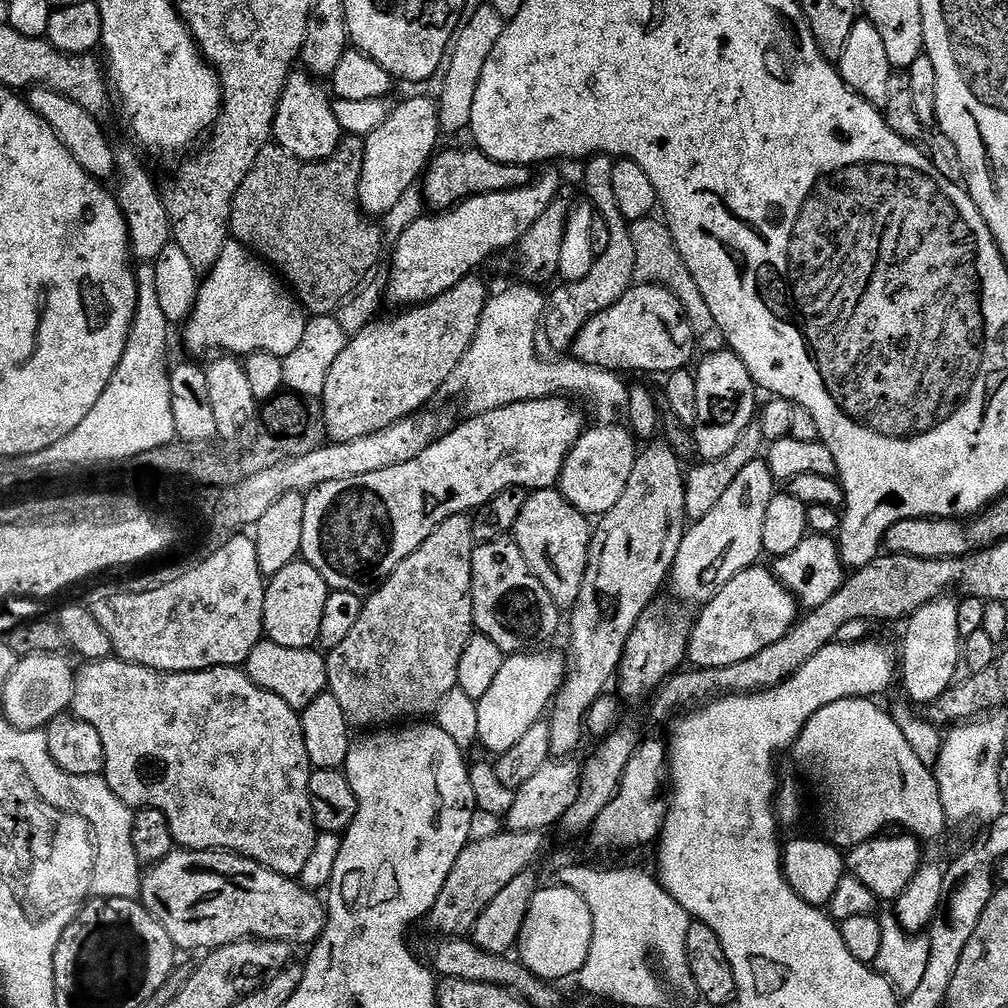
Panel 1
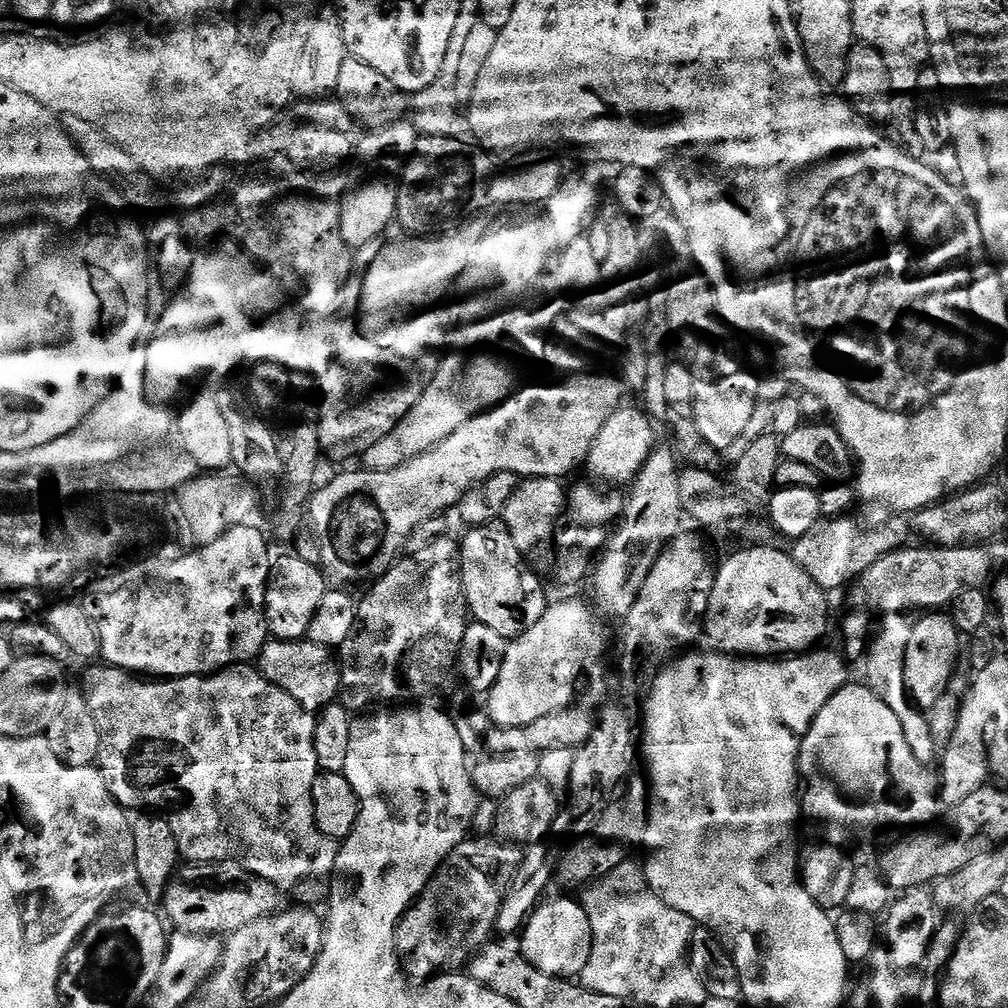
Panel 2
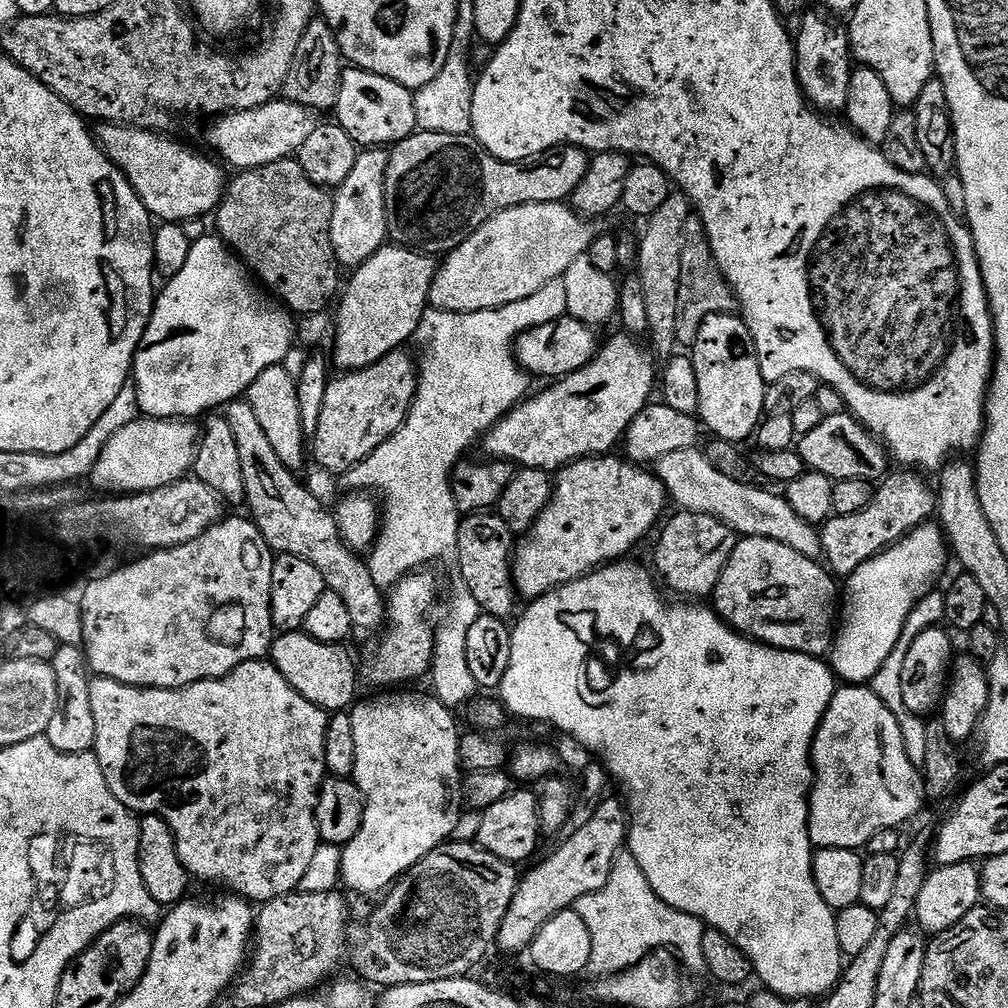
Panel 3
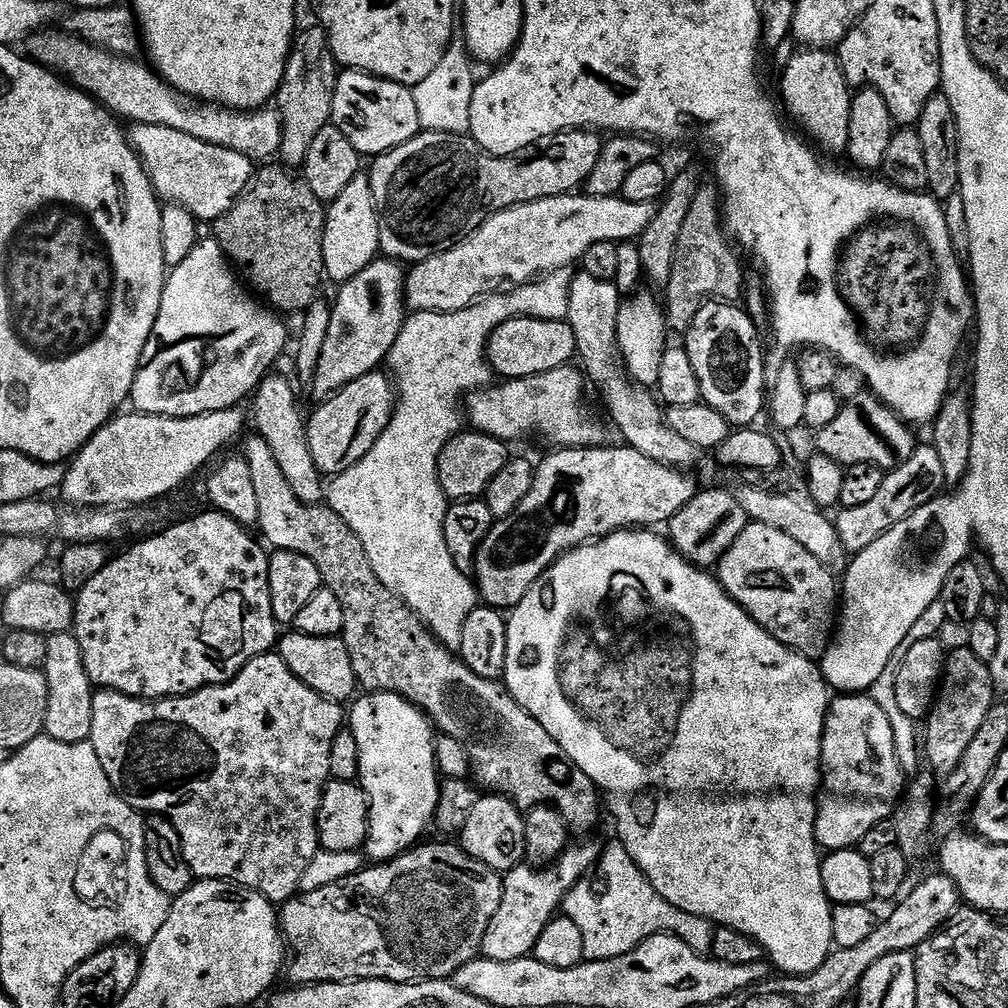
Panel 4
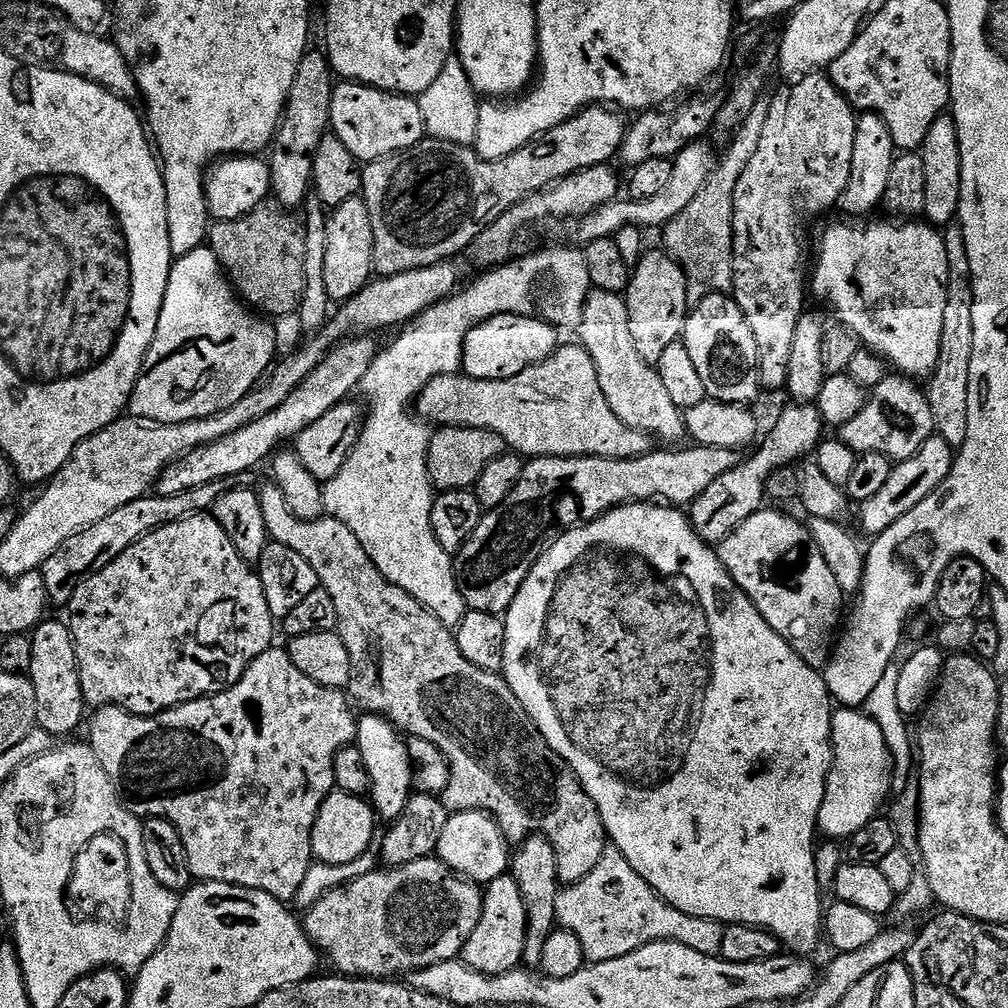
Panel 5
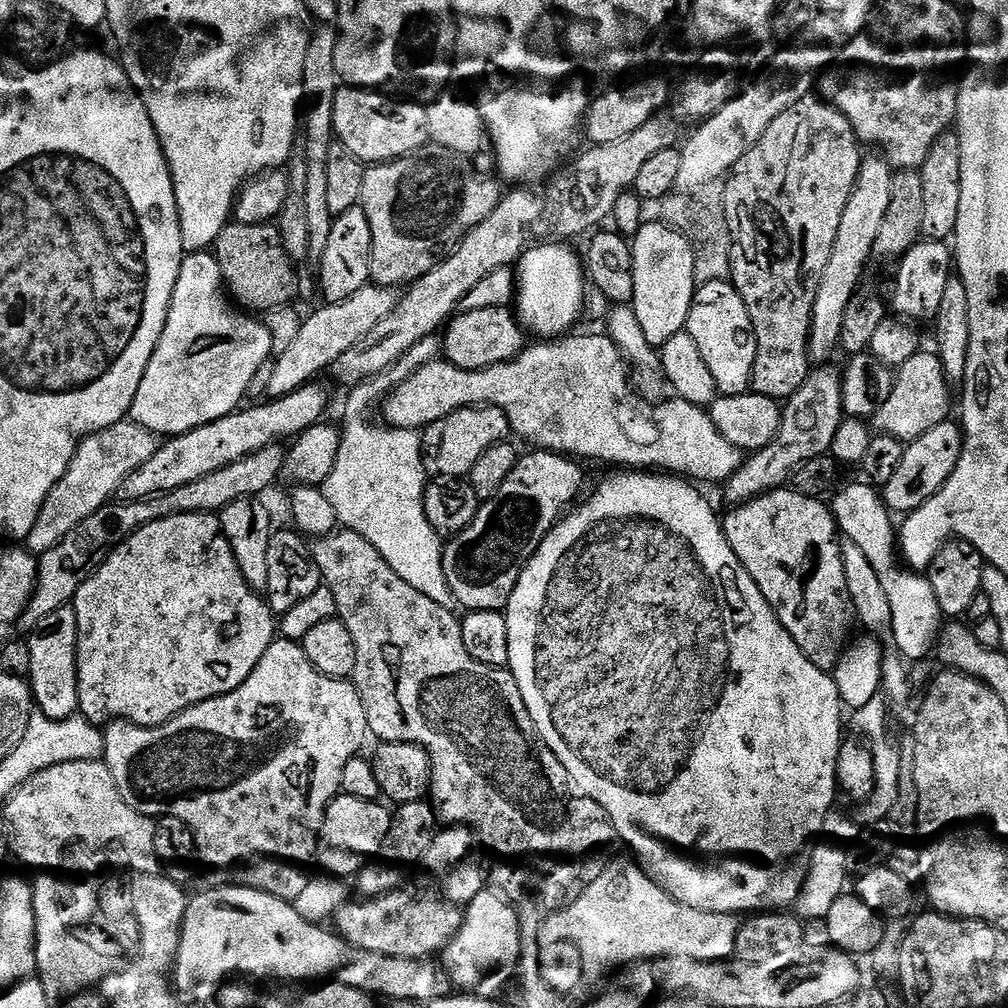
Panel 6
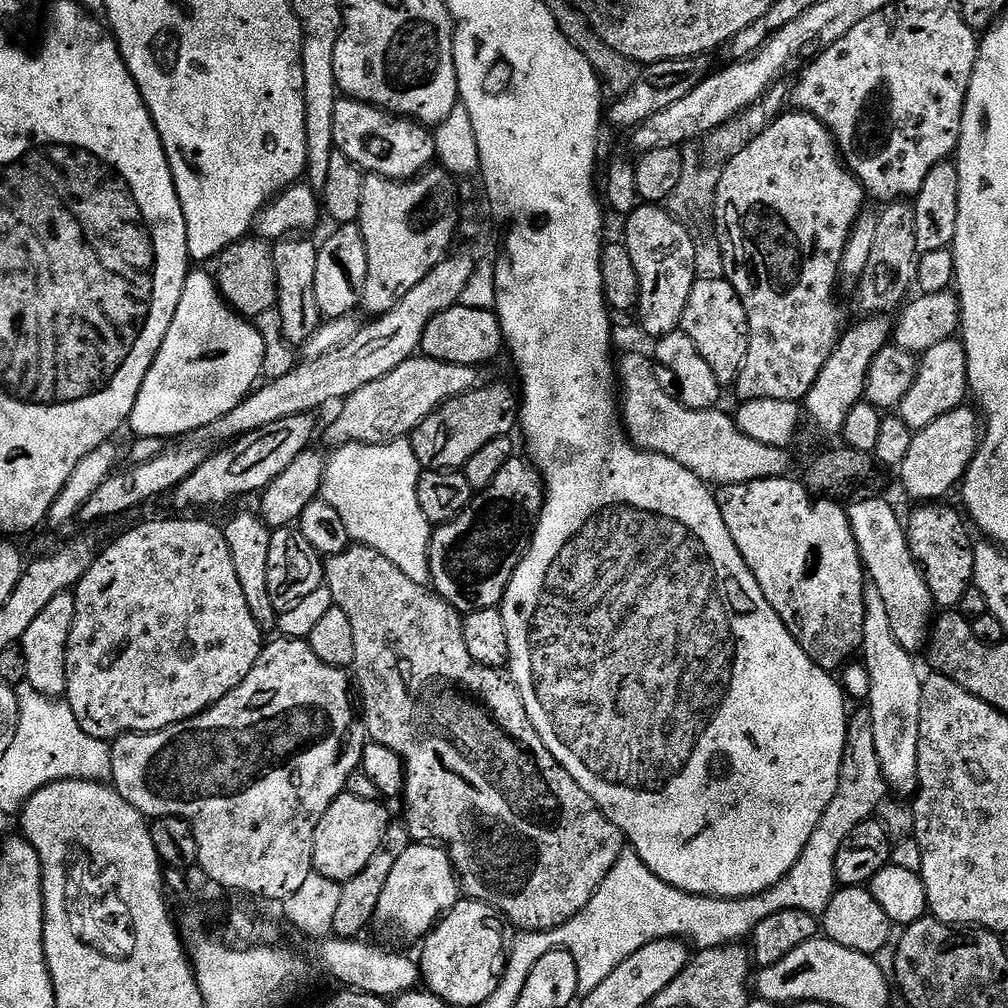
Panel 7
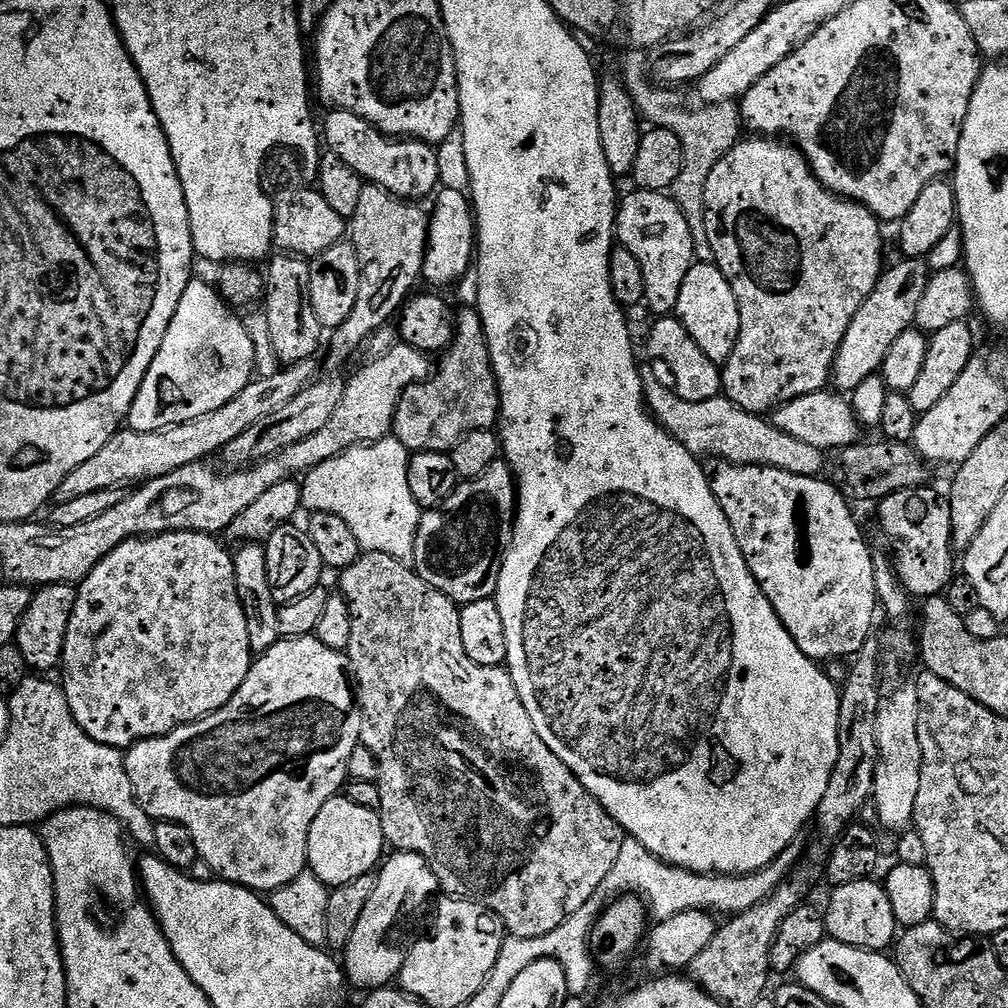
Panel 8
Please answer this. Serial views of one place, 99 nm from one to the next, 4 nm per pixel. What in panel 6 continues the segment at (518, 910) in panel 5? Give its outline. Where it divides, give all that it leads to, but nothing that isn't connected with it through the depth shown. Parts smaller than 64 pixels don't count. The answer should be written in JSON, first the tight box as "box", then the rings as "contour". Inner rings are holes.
{"box":[442,890,520,997],"contour":[[[485,890],[463,909],[464,921],[458,934],[442,953],[442,967],[453,989],[464,994],[495,997],[508,983],[513,983],[520,967],[520,927],[518,914],[496,892]]]}

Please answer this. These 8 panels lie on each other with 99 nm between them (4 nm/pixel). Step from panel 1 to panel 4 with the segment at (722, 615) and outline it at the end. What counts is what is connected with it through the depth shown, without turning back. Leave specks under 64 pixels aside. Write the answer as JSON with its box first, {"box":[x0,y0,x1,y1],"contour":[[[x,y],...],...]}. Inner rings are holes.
{"box":[718,522,838,660],"contour":[[[750,522],[742,534],[734,538],[734,546],[730,546],[720,559],[718,579],[730,598],[734,598],[734,602],[738,602],[738,606],[742,606],[746,614],[758,622],[758,626],[778,638],[778,642],[793,652],[802,653],[808,660],[823,660],[838,624],[838,580],[826,570],[826,566],[822,566],[822,562],[818,562],[818,558],[814,558],[814,554],[810,554],[810,550],[806,550],[806,546],[794,542],[790,534],[774,530],[774,526]]]}

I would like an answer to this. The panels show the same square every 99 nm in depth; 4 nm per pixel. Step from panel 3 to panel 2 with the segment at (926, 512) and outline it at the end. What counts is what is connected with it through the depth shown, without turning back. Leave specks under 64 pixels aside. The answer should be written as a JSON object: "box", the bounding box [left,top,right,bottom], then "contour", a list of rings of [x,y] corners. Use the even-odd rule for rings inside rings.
{"box":[790,518,910,590],"contour":[[[821,518],[806,534],[795,541],[790,548],[790,555],[796,559],[798,566],[818,582],[818,586],[825,590],[851,585],[867,568],[874,566],[878,558],[895,552],[897,548],[905,547],[909,543],[910,524],[907,519],[893,518],[883,526],[865,527],[859,519],[841,518],[826,520]]]}

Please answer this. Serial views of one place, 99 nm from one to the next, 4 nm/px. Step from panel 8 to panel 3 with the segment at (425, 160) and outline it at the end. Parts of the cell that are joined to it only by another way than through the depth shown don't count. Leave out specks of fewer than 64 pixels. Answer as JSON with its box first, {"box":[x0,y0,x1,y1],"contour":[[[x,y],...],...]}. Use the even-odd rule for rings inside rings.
{"box":[334,66,418,146],"contour":[[[355,66],[345,67],[340,73],[334,120],[357,146],[395,146],[418,128],[413,89]]]}

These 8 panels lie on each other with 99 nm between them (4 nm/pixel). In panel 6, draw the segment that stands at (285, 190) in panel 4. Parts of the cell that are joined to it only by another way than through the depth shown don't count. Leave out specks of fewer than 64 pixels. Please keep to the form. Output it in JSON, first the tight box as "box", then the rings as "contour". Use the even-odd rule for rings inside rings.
{"box":[214,222,296,314],"contour":[[[229,222],[222,234],[218,234],[214,255],[222,270],[224,287],[229,297],[241,309],[252,314],[265,314],[291,305],[291,300],[296,296],[296,274],[292,270],[294,261],[289,258],[282,246],[280,230],[275,223]]]}

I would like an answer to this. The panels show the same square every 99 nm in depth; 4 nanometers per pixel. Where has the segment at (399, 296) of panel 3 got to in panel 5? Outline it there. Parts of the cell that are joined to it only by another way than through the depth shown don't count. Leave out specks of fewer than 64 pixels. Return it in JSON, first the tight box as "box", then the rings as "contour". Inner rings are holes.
{"box":[154,334,378,496],"contour":[[[356,334],[341,340],[329,349],[321,364],[277,409],[233,433],[226,434],[225,437],[185,453],[170,463],[160,473],[154,485],[157,495],[173,496],[214,480],[239,477],[244,472],[253,471],[254,466],[264,458],[269,459],[283,445],[280,444],[283,440],[295,441],[296,437],[302,434],[302,430],[314,426],[314,422],[318,422],[322,414],[334,410],[334,406],[345,403],[351,397],[348,395],[359,389],[362,378],[366,370],[370,370],[378,351],[378,345],[371,338],[373,337],[368,334]]]}

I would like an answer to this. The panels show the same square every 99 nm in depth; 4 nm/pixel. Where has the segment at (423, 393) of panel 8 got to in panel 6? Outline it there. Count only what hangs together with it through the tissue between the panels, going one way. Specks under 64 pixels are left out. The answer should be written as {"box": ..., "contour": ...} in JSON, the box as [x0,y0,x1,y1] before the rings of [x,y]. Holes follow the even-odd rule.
{"box":[423,406,509,480],"contour":[[[477,406],[458,410],[423,429],[424,471],[429,477],[440,480],[471,477],[478,458],[494,445],[505,443],[507,436],[504,435],[509,435],[509,432],[508,419],[501,408]]]}

